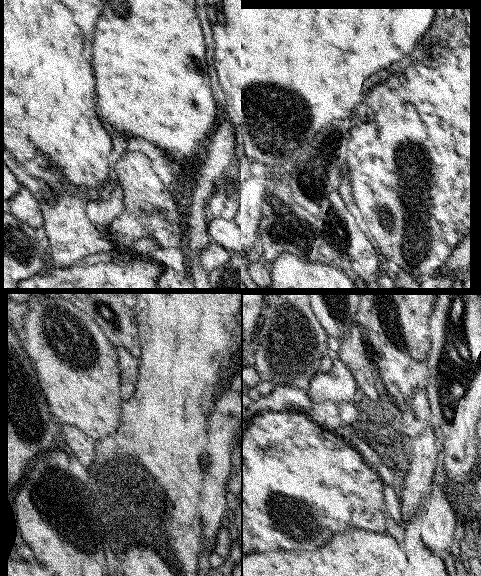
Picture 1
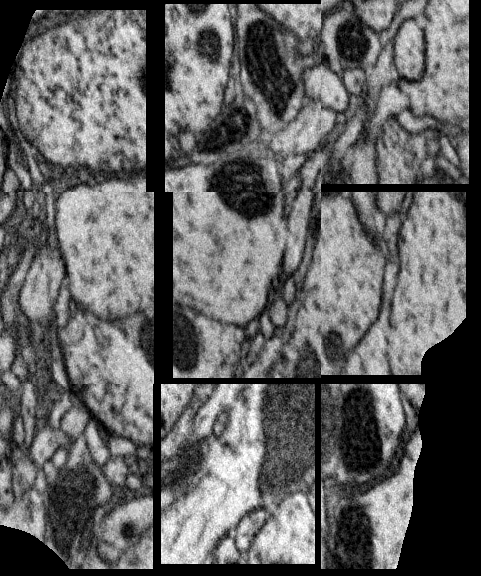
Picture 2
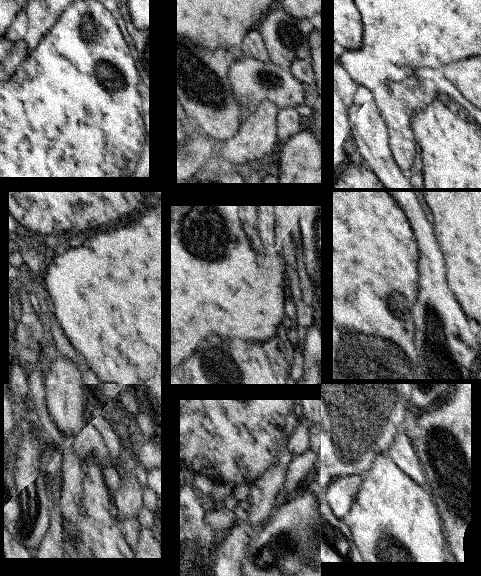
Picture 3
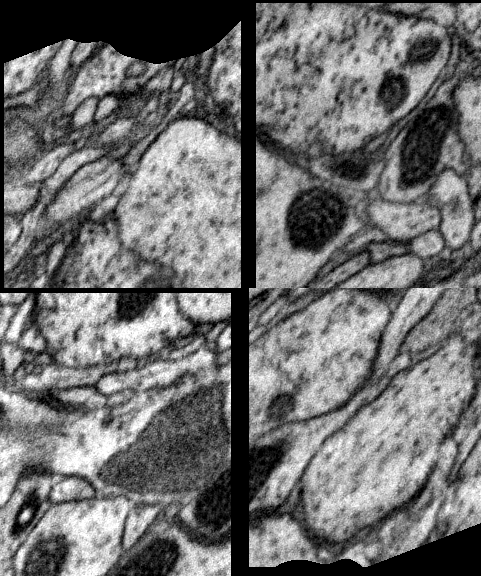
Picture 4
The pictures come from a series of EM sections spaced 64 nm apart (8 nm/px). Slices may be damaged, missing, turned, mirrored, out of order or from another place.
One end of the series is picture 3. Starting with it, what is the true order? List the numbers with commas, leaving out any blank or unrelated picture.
3, 4, 2, 1

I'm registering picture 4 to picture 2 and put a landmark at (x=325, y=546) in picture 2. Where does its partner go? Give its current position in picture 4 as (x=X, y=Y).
(x=119, y=552)

